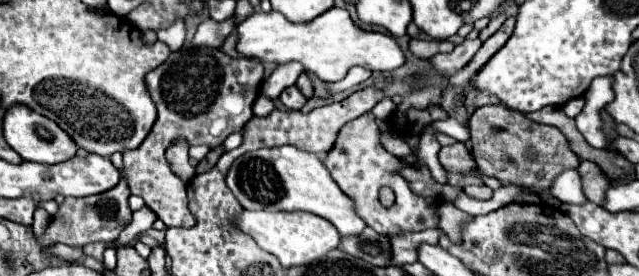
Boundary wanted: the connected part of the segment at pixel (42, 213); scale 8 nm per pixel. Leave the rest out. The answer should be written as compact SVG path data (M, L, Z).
M41 207L35 209L35 221L33 221L33 225L31 225L35 239L45 233L45 229L47 229L47 225L49 225L49 219L51 219L51 215L49 215L45 209L41 209Z

